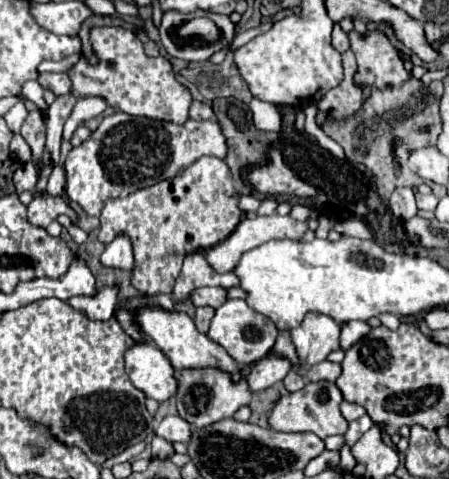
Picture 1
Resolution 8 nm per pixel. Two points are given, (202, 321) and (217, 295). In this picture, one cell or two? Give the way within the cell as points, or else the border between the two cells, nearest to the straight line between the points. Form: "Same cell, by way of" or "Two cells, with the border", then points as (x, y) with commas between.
Two cells, with the border (195, 308), (209, 306), (210, 308), (215, 309)

